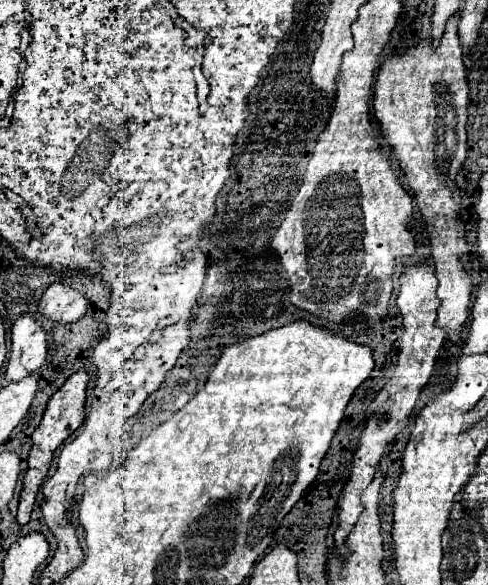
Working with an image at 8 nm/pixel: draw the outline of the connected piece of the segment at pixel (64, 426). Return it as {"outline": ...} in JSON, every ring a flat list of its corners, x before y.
{"outline":[[79,369,77,373,73,373,63,387,49,399,47,409,43,413,43,419,39,423,39,427,33,433,33,447,29,453,29,469,25,473,25,481,23,481,23,491,21,491,21,499,19,499,19,513,17,513,17,521,19,525,25,525,31,517,35,499,37,499,37,491,43,483,43,479,47,477,47,471,51,467,51,459,53,459,53,451,83,423,85,419,85,389,89,383,89,373,85,369]]}

